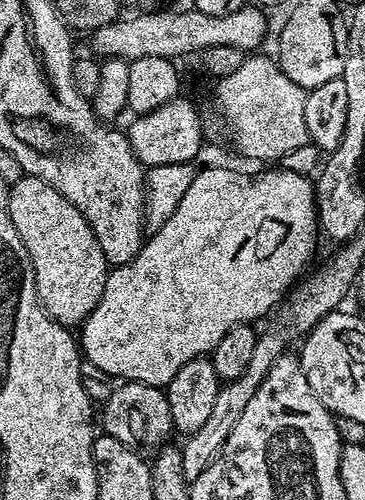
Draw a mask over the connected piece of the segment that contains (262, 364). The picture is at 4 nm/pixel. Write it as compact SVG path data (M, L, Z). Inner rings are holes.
M263 334L252 349L252 361L248 361L248 369L244 369L240 378L223 382L219 386L216 402L212 405L212 413L206 418L204 425L196 429L196 433L185 436L183 443L186 444L181 444L182 473L187 481L200 477L200 473L204 473L208 465L212 465L214 458L221 453L224 441L228 441L228 433L232 433L232 425L236 425L240 413L244 413L244 408L248 405L248 400L252 398L252 393L260 389L260 381L268 377L268 369L272 369L274 362L283 354L283 348L278 348L277 337Z

